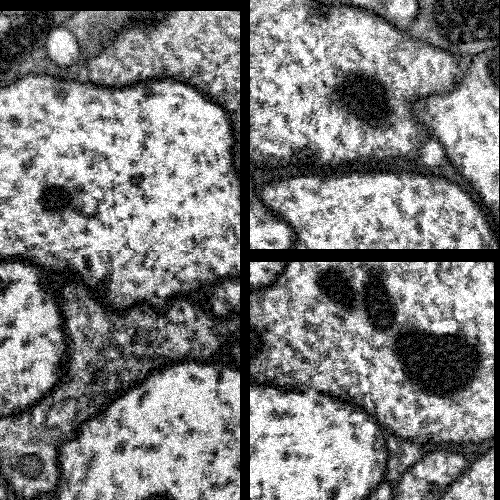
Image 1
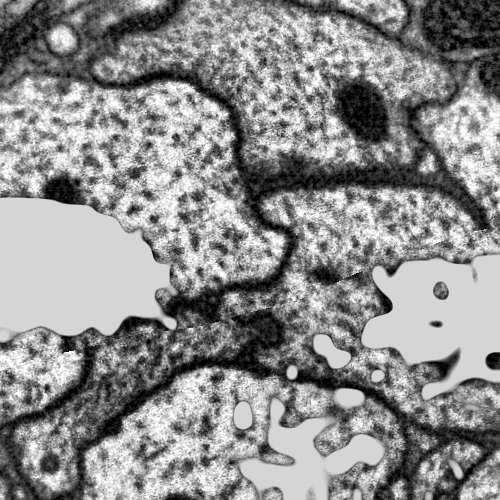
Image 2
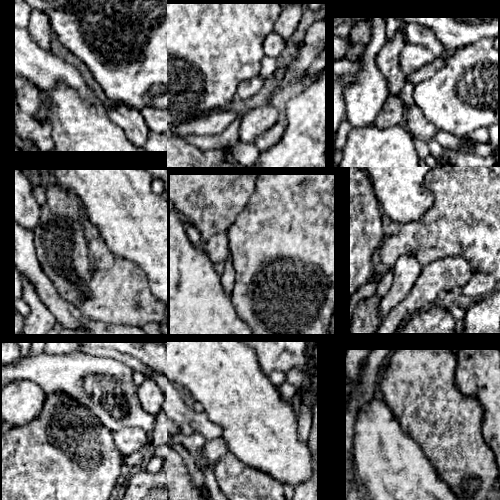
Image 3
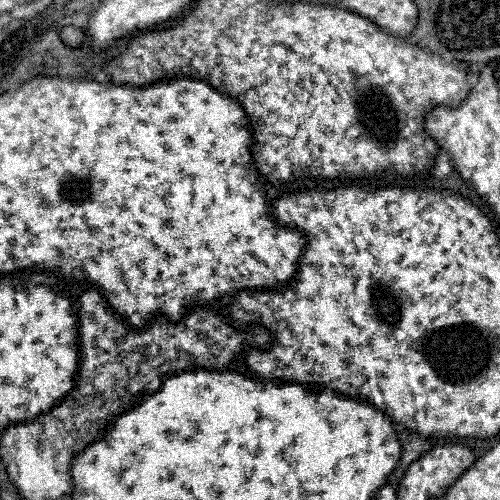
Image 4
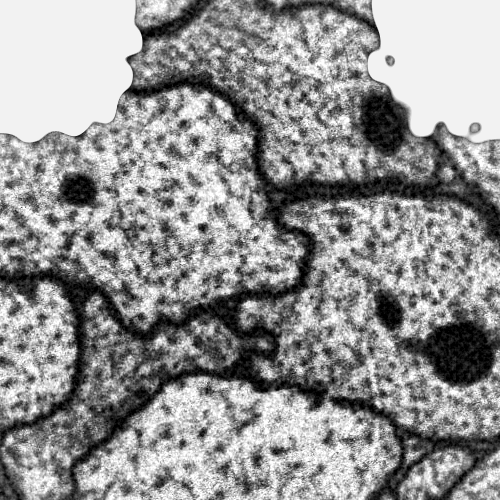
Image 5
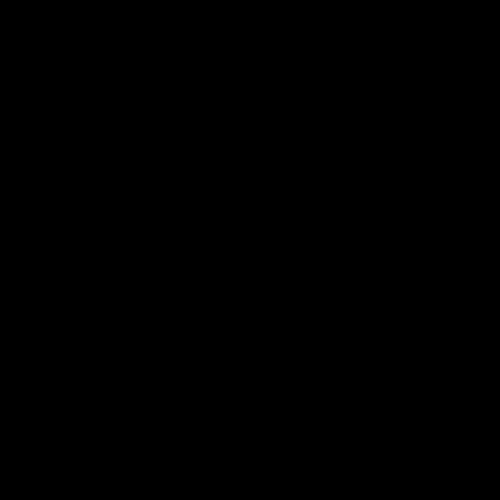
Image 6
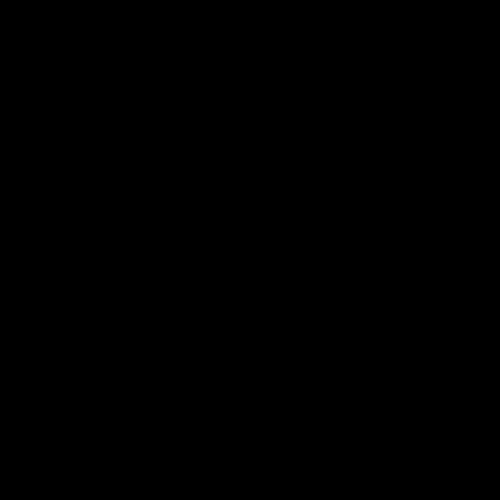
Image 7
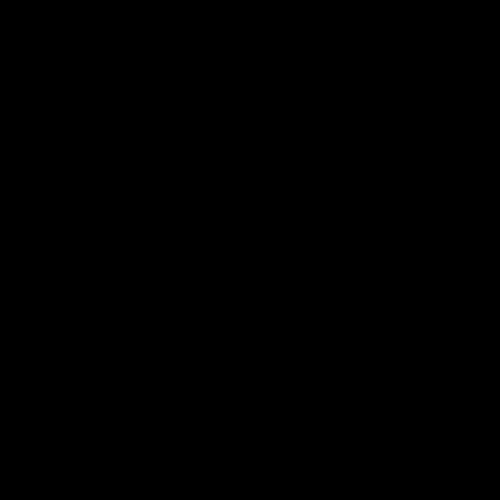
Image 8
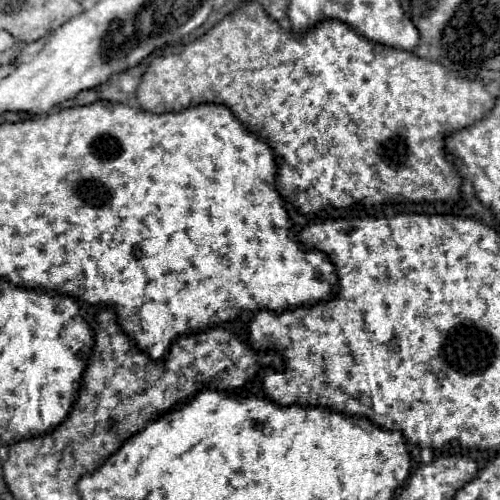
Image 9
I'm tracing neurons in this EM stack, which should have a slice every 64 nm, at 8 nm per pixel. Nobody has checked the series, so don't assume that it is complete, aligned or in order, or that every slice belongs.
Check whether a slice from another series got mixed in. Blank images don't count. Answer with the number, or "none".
3

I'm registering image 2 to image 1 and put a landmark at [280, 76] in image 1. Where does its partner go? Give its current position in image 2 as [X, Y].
[271, 81]

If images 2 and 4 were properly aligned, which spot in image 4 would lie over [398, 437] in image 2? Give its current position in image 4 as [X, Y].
[388, 440]

